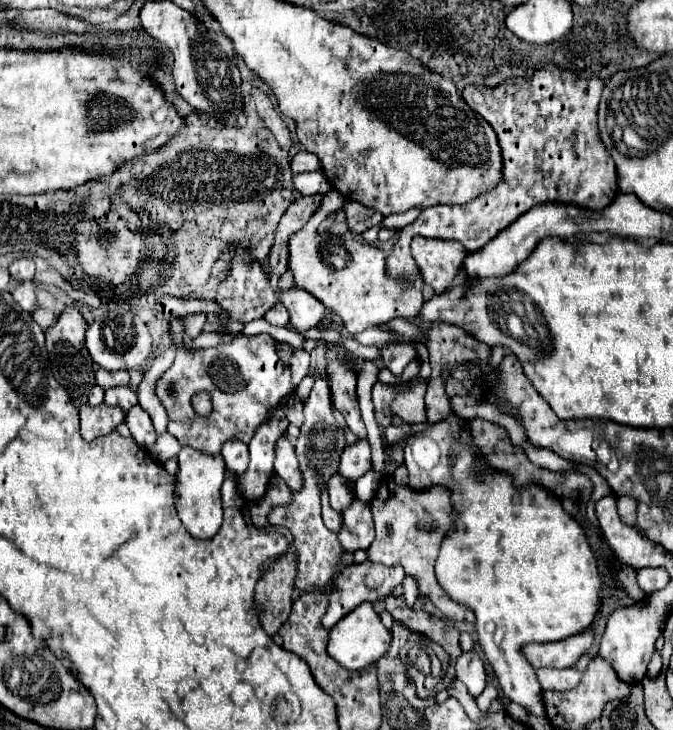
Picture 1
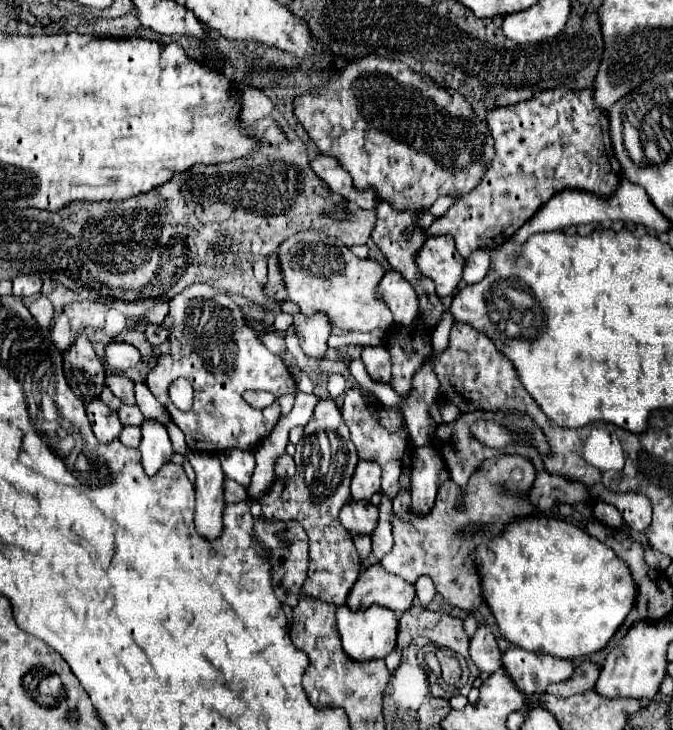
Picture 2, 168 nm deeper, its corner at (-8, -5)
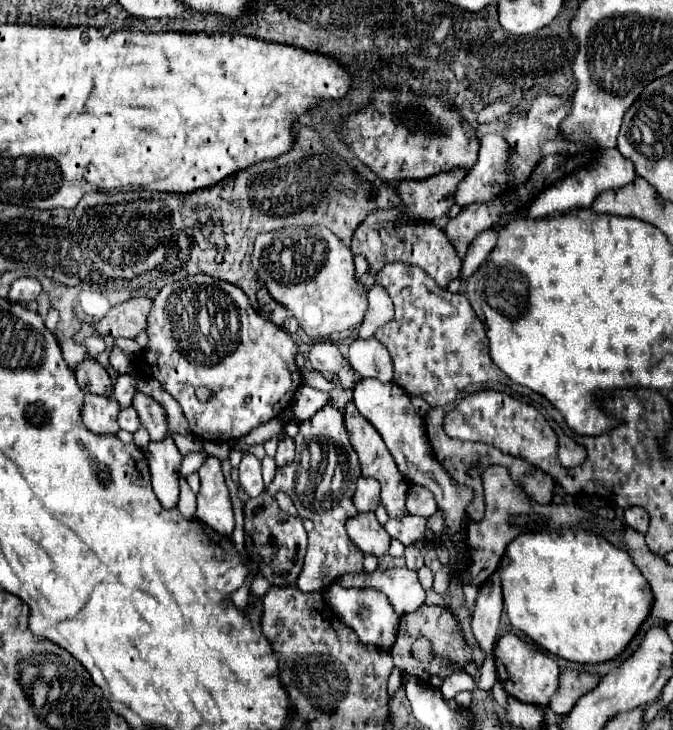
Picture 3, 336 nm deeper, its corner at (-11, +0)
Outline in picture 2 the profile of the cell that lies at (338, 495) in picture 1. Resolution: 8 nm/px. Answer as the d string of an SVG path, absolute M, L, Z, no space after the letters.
M349 502L341 514L341 524L345 526L345 530L355 536L355 534L367 534L371 536L375 526L377 526L377 518L379 518L379 510L373 504L353 504Z

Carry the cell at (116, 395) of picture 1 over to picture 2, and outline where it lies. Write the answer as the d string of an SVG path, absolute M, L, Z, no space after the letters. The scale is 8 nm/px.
M123 404L119 408L119 418L121 418L123 426L141 426L141 422L143 422L141 410L137 406L127 406L127 404Z

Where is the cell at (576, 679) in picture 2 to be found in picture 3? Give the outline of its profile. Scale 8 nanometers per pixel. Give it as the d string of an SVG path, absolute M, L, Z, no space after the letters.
M562 671L560 673L560 687L556 689L556 693L550 699L552 711L568 713L584 693L588 693L590 689L594 689L598 685L598 681L600 681L600 677L594 673Z

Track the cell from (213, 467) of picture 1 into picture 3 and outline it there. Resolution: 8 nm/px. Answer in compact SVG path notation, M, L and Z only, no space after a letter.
M206 457L202 467L198 469L198 475L200 491L196 517L202 523L208 523L214 531L230 537L234 531L234 515L220 461L214 457Z

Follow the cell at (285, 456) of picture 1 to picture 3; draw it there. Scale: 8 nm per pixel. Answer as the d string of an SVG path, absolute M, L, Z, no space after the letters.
M286 437L286 439L282 439L282 441L278 443L276 463L278 463L278 467L284 467L284 465L288 465L292 459L294 459L294 441L292 441L290 437Z

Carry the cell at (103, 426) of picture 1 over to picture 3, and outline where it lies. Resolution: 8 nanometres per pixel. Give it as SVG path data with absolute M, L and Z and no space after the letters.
M86 393L82 419L84 425L96 435L116 435L118 423L116 415L120 413L120 405L112 397L102 397L94 393Z

